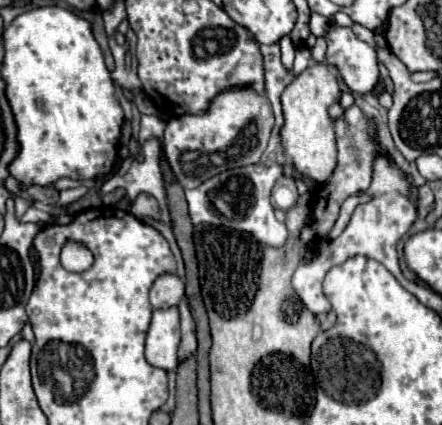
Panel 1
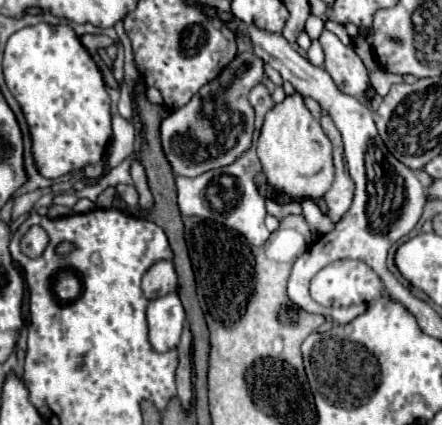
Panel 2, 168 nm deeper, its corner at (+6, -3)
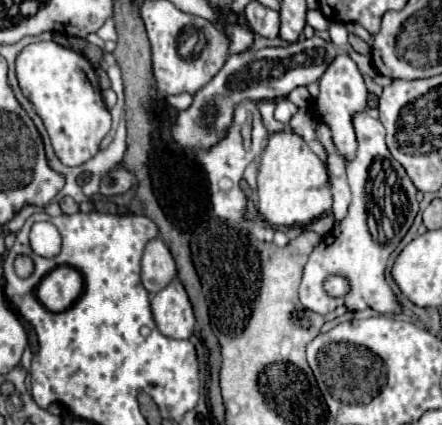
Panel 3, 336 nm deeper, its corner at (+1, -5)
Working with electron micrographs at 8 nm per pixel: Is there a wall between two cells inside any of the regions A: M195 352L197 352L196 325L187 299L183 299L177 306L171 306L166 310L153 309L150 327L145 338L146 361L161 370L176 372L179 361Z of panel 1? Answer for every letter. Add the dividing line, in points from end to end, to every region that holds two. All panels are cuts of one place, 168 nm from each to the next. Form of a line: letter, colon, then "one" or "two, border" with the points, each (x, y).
A: two, border (177, 306), (180, 340), (176, 353), (179, 360)

